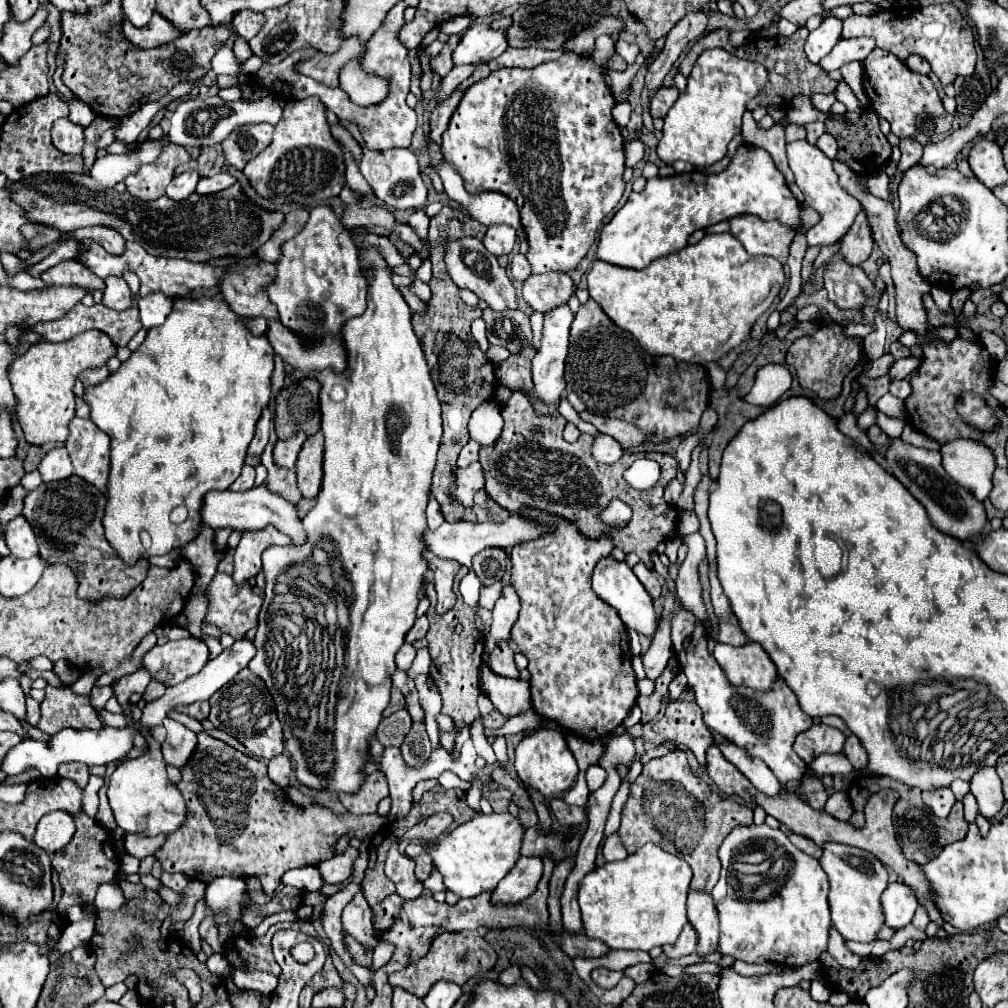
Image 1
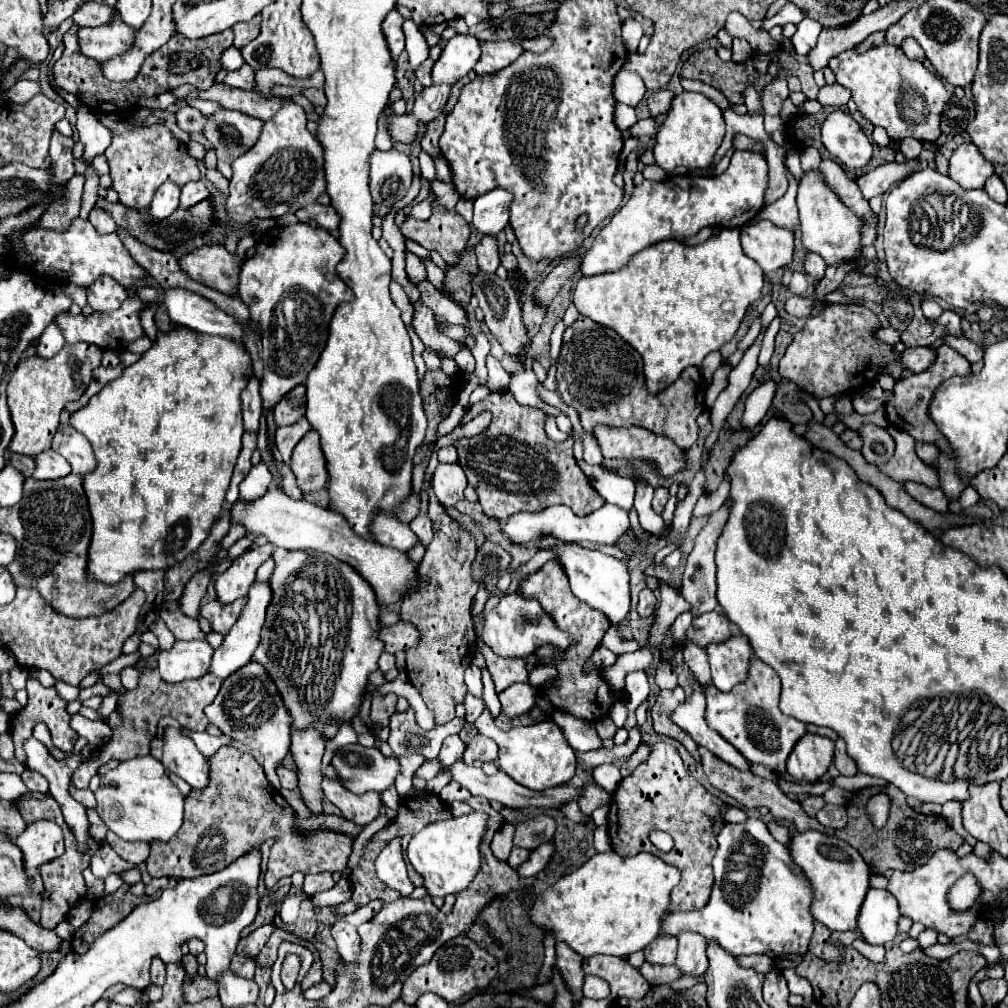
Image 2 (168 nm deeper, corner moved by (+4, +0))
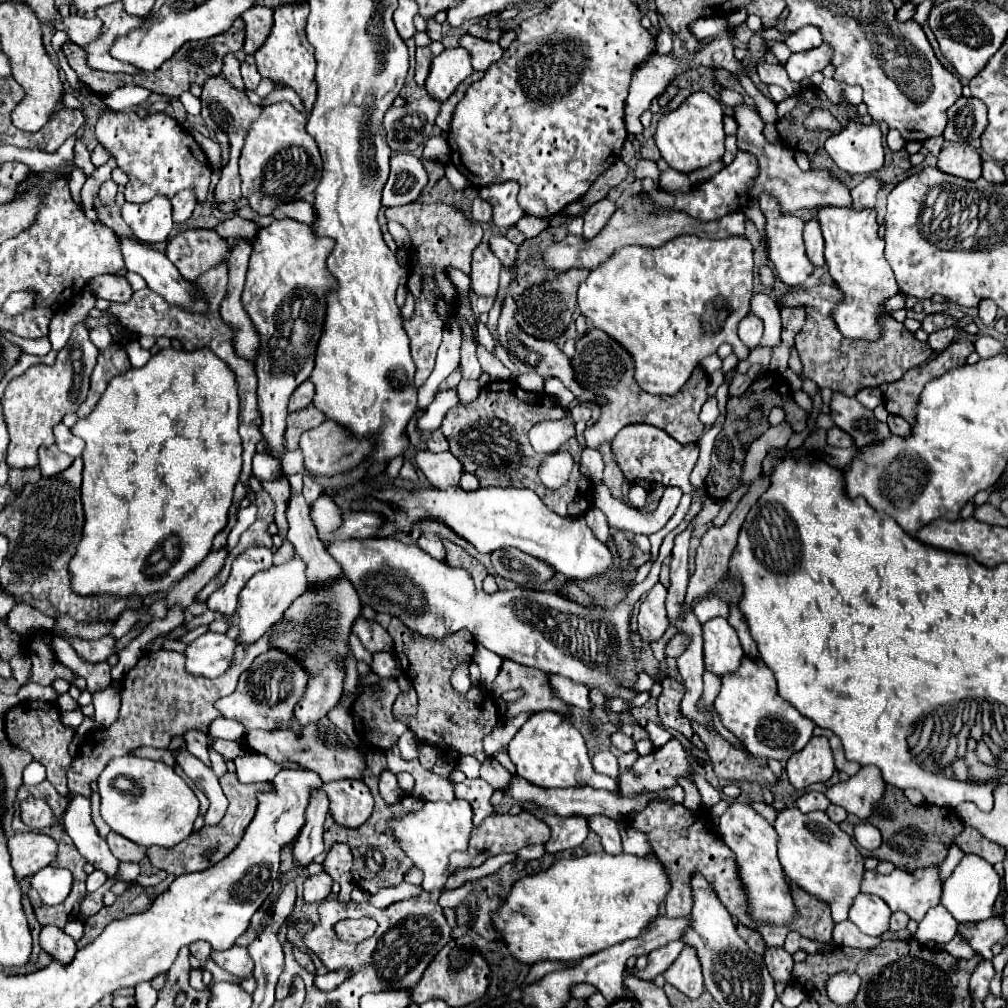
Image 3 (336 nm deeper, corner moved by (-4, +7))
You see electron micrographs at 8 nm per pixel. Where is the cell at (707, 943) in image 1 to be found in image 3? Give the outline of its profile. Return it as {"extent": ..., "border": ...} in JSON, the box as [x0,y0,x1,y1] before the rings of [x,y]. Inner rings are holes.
{"extent":[665,945,705,999],"border":[[[685,945],[681,955],[675,959],[675,963],[665,971],[665,979],[667,983],[683,991],[687,997],[691,999],[699,997],[705,991],[705,987],[703,987],[703,973],[701,973],[697,949]]]}

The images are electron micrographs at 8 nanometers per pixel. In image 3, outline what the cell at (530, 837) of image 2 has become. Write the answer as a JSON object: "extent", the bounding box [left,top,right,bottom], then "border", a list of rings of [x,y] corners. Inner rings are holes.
{"extent":[453,811,551,869],"border":[[[521,811],[519,815],[493,815],[487,817],[481,827],[473,829],[471,835],[471,845],[467,853],[457,853],[453,855],[453,869],[461,867],[477,867],[481,865],[489,855],[499,855],[499,853],[517,853],[525,845],[535,845],[535,843],[547,843],[551,839],[551,829],[545,821],[537,819],[529,811]]]}

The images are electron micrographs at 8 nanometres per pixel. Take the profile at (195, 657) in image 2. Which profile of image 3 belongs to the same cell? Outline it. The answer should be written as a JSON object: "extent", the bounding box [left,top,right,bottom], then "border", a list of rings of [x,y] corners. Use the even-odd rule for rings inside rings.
{"extent":[185,631,235,677],"border":[[[207,631],[205,635],[197,637],[187,645],[185,667],[191,675],[217,677],[223,675],[231,665],[233,651],[235,651],[235,641],[231,641],[227,635]]]}

